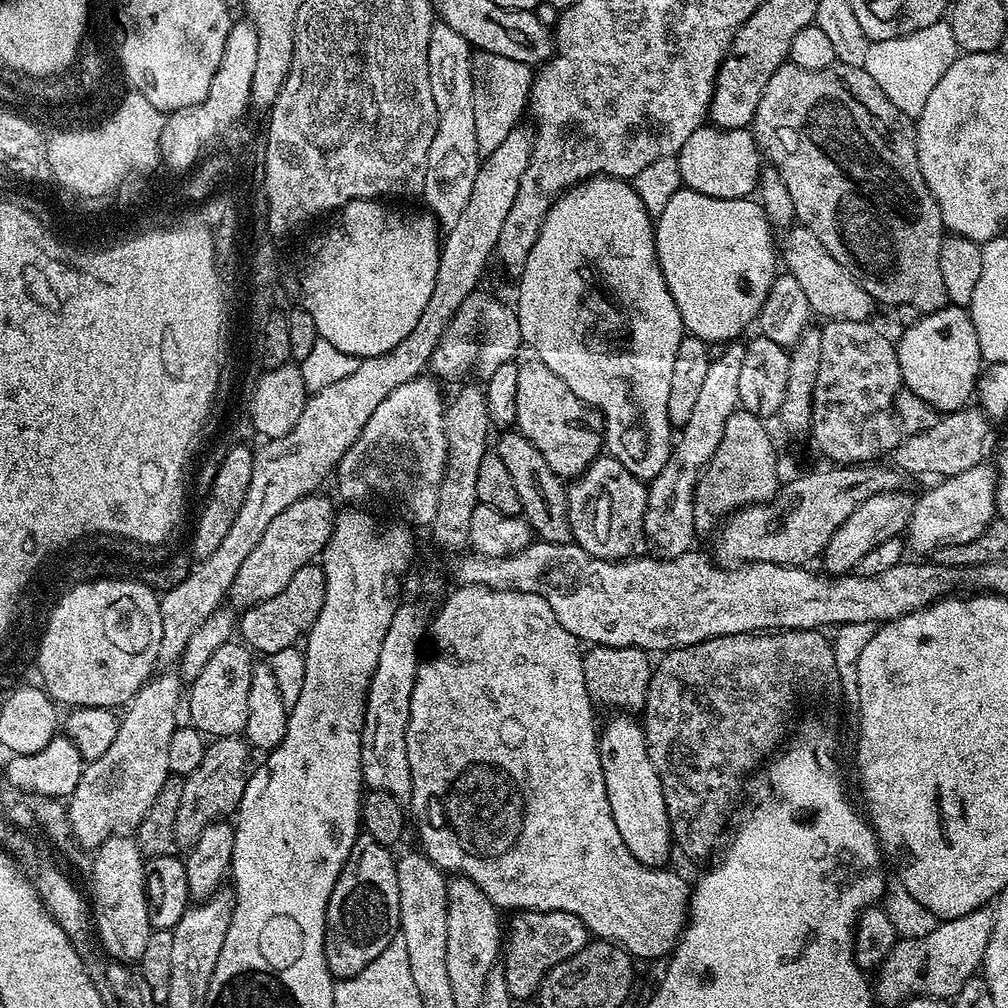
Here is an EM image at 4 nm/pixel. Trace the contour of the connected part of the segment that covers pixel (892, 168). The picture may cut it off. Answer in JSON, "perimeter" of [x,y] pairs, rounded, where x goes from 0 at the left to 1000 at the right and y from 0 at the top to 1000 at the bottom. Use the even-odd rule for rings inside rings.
{"perimeter":[[[780,62],[760,81],[760,89],[756,89],[756,98],[752,101],[752,109],[748,113],[744,124],[745,130],[749,134],[750,144],[756,152],[757,158],[765,166],[776,173],[776,181],[780,181],[784,188],[784,196],[788,200],[790,218],[795,223],[812,235],[812,240],[839,264],[842,272],[849,277],[865,293],[866,299],[870,303],[881,302],[888,304],[898,302],[899,304],[911,304],[915,312],[930,310],[932,306],[941,305],[940,293],[938,292],[938,280],[935,280],[935,268],[931,261],[931,252],[935,249],[935,240],[938,233],[938,227],[935,220],[935,208],[931,208],[931,200],[919,185],[919,177],[915,177],[915,165],[911,165],[911,145],[909,144],[909,124],[906,116],[895,113],[879,93],[875,93],[871,81],[863,77],[863,73],[858,67],[848,67],[842,63],[832,62],[824,63],[819,69],[796,69],[796,65],[788,65]]]}

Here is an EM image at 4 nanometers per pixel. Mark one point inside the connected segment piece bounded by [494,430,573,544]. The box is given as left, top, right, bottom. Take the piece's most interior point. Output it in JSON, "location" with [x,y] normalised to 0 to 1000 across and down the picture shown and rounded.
{"location":[538,491]}

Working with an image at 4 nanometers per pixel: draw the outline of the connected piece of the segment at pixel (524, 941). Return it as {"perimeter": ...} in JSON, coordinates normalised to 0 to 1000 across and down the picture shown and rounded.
{"perimeter":[[[513,904],[508,914],[502,917],[502,932],[498,937],[498,959],[502,966],[502,978],[509,993],[524,992],[536,983],[538,970],[554,954],[562,954],[573,942],[585,935],[583,920],[569,907],[561,905]]]}

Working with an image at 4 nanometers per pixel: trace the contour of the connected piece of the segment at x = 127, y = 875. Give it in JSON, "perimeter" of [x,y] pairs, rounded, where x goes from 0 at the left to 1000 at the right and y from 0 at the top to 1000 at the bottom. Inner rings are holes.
{"perimeter":[[[116,827],[105,835],[101,835],[94,842],[91,853],[91,889],[89,885],[89,901],[93,906],[93,920],[97,926],[98,936],[102,943],[112,953],[116,954],[138,954],[142,944],[145,943],[145,935],[152,925],[149,907],[147,906],[147,892],[143,882],[143,854],[144,850],[139,847],[139,840],[135,838],[134,832],[127,827]]]}

